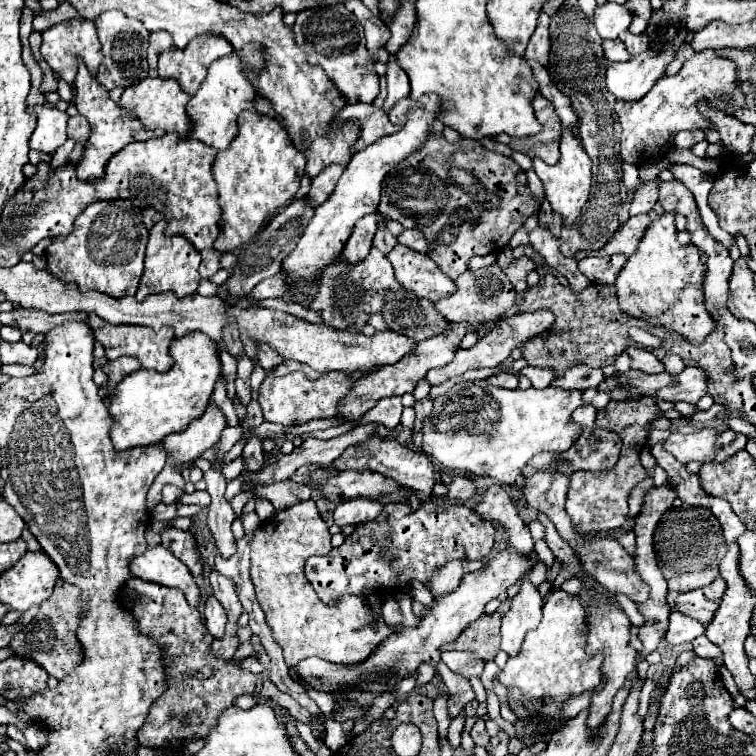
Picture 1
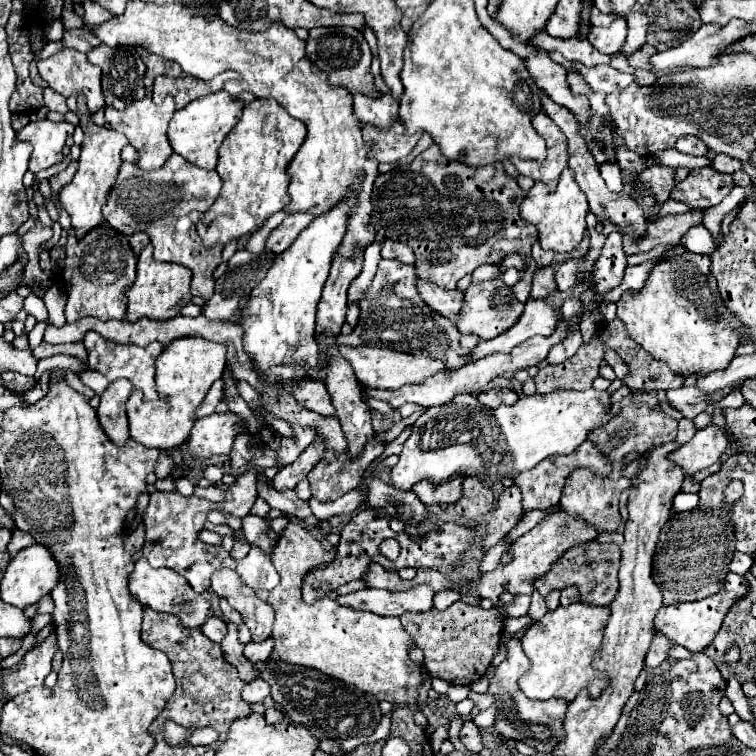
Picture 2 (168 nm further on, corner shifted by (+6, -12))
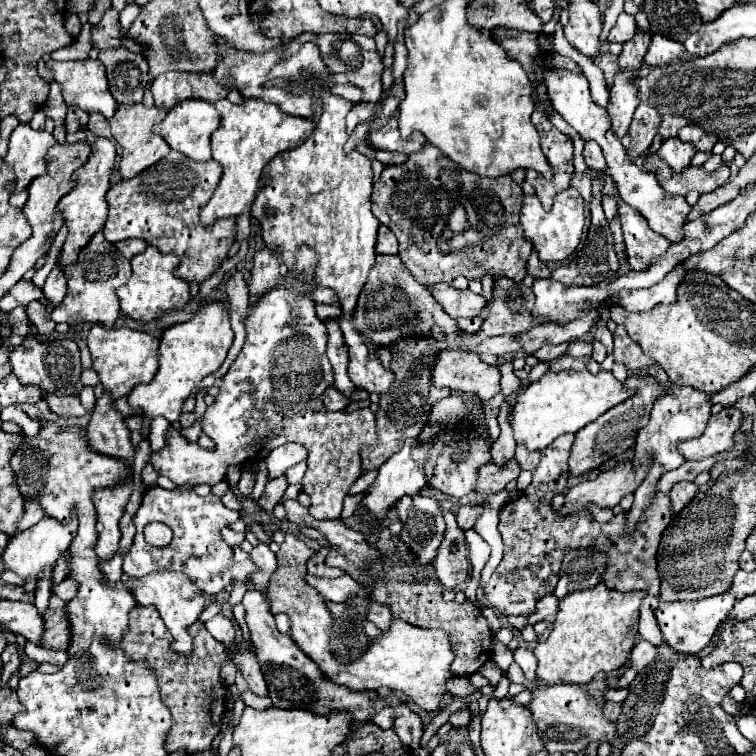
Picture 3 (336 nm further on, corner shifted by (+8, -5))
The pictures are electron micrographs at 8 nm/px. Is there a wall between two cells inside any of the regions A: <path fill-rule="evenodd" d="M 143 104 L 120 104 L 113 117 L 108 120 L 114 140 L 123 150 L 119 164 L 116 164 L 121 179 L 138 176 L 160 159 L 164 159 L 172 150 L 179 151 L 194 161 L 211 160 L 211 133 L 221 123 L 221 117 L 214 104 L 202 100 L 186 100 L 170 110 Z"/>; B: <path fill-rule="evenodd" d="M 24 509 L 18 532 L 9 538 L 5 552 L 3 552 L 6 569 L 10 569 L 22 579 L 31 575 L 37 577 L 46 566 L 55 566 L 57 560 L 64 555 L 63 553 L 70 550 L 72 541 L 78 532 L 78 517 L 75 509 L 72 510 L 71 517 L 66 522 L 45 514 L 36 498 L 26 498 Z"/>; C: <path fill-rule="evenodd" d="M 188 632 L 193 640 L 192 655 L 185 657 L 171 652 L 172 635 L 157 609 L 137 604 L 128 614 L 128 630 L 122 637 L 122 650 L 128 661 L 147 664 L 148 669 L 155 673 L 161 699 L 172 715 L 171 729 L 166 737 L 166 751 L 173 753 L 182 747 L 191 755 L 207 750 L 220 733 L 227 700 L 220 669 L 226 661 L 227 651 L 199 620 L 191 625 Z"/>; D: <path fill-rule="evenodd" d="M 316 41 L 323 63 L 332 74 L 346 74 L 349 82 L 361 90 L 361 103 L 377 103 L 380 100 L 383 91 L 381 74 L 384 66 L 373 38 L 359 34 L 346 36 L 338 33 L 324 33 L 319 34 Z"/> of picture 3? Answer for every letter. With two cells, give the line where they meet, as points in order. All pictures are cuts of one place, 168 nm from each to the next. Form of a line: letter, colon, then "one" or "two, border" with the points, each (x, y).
A: two, border (168, 110), (152, 132), (160, 136), (172, 149)
B: two, border (46, 514), (35, 524), (18, 532)
C: one
D: one

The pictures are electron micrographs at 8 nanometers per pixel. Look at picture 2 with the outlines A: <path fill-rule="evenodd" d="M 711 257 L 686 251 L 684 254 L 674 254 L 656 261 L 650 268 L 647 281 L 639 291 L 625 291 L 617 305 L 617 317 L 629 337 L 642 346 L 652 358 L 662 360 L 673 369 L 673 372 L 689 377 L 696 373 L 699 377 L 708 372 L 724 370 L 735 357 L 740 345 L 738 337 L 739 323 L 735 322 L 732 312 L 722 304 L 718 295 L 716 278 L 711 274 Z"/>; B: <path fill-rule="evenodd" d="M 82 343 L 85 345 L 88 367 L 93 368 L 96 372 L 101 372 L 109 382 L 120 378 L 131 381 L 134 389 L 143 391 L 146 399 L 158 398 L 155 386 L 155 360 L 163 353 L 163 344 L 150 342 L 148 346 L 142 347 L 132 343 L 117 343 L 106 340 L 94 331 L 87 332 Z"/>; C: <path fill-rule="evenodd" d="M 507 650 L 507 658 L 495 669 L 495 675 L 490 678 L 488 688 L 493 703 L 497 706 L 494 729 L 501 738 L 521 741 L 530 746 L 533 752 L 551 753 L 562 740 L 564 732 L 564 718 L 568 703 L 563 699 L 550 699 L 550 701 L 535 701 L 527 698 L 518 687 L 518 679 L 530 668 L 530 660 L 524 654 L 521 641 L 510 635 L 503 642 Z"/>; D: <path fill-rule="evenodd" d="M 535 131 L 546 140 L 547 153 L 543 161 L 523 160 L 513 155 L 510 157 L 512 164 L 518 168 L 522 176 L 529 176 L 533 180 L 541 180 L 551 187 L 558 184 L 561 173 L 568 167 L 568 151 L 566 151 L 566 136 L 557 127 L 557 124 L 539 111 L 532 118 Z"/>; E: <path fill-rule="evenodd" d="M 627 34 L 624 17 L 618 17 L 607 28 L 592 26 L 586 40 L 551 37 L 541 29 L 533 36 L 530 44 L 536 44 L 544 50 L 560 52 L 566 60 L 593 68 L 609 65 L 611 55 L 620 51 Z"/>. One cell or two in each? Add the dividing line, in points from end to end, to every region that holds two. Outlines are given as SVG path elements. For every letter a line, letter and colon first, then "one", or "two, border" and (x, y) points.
A: one
B: one
C: one
D: one
E: two, border (586, 40), (600, 51), (610, 55)

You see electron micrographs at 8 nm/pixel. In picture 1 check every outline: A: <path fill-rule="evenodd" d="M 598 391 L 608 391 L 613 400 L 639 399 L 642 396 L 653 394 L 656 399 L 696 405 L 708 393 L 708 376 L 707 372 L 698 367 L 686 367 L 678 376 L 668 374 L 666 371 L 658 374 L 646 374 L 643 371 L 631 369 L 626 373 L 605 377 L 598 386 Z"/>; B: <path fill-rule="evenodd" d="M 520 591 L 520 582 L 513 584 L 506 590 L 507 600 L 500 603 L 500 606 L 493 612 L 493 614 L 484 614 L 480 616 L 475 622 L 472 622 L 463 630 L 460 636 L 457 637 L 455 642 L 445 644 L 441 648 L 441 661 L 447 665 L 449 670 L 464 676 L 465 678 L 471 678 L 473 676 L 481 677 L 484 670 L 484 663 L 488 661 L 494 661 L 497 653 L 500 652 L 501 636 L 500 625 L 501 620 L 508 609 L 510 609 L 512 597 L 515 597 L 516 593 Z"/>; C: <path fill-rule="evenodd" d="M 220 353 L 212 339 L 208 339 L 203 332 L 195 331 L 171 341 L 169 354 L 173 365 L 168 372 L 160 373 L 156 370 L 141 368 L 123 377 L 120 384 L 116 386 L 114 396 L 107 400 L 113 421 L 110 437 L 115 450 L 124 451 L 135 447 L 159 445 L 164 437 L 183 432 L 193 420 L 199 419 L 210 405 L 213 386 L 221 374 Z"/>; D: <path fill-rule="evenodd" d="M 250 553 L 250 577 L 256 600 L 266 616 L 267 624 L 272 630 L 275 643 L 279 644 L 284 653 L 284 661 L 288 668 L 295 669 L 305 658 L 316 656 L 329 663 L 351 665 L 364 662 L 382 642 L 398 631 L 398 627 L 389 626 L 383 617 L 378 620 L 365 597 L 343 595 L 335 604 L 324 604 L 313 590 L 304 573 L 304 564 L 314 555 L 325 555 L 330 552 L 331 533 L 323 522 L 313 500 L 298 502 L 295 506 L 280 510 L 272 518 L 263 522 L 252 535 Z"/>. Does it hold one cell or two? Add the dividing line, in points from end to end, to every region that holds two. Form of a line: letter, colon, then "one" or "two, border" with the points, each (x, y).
A: two, border (674, 376), (676, 384), (659, 388), (653, 394)
B: two, border (441, 652), (446, 650), (467, 650), (483, 663)
C: one
D: one

